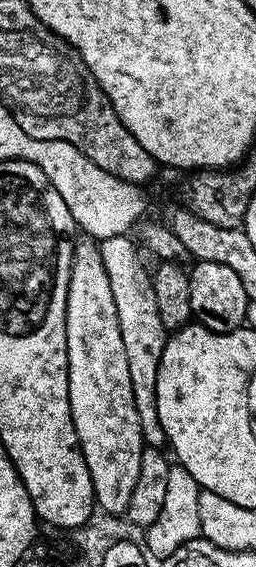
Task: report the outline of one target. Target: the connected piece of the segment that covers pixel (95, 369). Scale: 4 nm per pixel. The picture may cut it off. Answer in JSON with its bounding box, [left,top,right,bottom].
[66,239,144,514]

